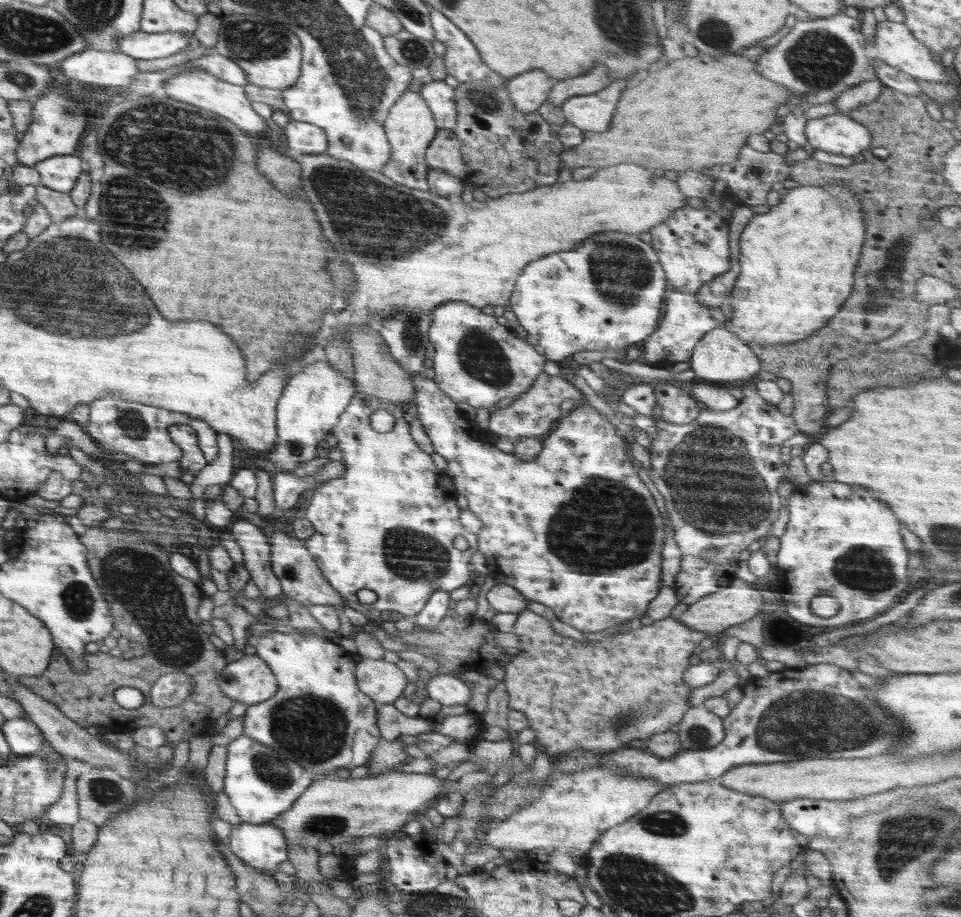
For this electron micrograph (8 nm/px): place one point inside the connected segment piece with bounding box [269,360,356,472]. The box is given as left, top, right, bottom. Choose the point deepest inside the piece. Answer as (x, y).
(309, 408)

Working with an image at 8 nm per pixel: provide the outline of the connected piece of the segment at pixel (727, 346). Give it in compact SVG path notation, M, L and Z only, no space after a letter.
M723 324L708 332L693 348L693 354L687 366L696 373L698 381L709 384L728 384L734 380L755 380L760 373L761 365L758 358L752 353L751 348L741 342Z

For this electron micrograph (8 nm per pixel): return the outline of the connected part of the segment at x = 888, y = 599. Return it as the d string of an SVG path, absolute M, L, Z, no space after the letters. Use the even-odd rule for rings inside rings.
M805 481L785 501L785 506L789 520L784 534L779 537L780 548L776 553L778 574L774 578L773 587L780 592L785 611L794 620L822 628L836 628L850 622L868 620L878 612L884 612L908 588L910 554L902 544L900 522L886 504L872 498L864 488L840 481ZM822 594L836 598L839 603L836 616L820 617L810 612L810 601Z

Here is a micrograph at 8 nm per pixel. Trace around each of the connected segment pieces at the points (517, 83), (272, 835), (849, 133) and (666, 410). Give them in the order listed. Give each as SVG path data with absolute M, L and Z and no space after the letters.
M532 70L509 79L505 87L514 108L524 114L530 114L537 112L537 108L544 104L556 82L557 80L550 78L548 74Z
M241 823L233 827L227 846L242 861L261 873L262 869L277 871L278 864L288 860L289 846L283 831L269 824Z
M842 113L831 114L805 124L809 144L832 154L854 156L870 144L870 131Z
M666 381L654 382L653 394L660 416L669 423L691 423L704 410L703 405L693 394L688 394L682 388L673 386Z

